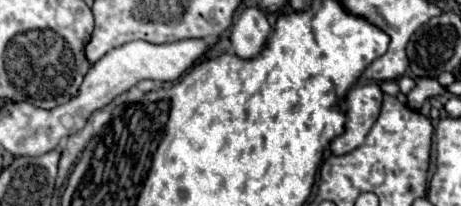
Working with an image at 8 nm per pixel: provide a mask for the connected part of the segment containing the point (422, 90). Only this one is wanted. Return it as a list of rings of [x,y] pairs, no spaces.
[[[429,80],[429,82],[421,82],[417,84],[409,94],[407,94],[407,104],[411,108],[421,108],[421,104],[431,98],[431,96],[439,96],[443,94],[443,86],[437,84],[435,80]]]

